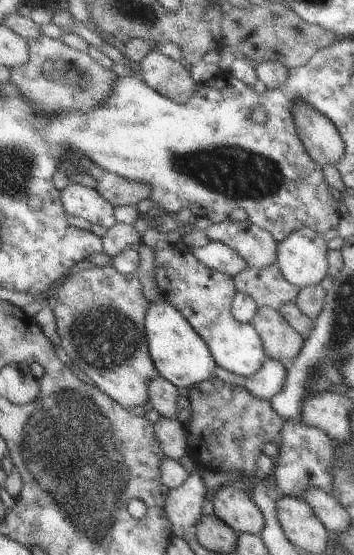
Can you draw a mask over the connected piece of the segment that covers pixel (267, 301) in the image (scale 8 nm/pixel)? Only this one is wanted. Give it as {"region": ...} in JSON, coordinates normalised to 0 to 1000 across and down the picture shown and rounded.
{"region":[[[782,472],[751,483],[698,477],[658,501],[669,526],[706,533],[726,555],[763,551],[788,560],[797,548],[833,544],[847,526],[847,519],[802,501]]]}

